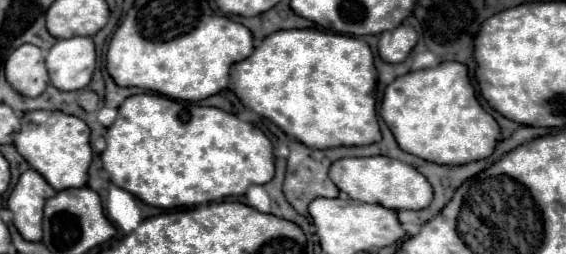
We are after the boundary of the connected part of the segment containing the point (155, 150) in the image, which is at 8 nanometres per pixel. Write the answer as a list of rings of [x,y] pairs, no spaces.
[[[141,93],[127,97],[119,105],[119,115],[107,129],[105,141],[107,147],[101,153],[101,161],[111,183],[127,189],[143,203],[161,209],[191,207],[221,201],[225,197],[245,195],[251,185],[265,185],[275,173],[273,145],[253,123],[241,121],[217,107],[189,105],[187,101],[173,101],[163,95]]]

